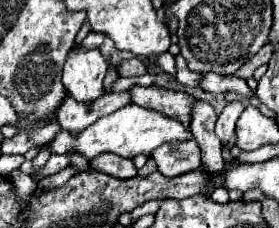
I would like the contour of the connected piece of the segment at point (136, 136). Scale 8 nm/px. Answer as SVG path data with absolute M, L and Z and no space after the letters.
M132 104L132 106L124 106L124 108L116 110L116 114L96 120L92 126L80 130L78 134L70 134L68 130L60 128L56 138L52 142L48 142L48 148L52 154L76 152L76 154L82 154L86 160L92 160L94 156L104 154L104 152L112 152L122 158L134 158L138 154L150 156L152 150L164 142L190 140L190 138L192 138L192 134L180 122L176 122L172 118L164 118L162 114L156 114L154 110Z

